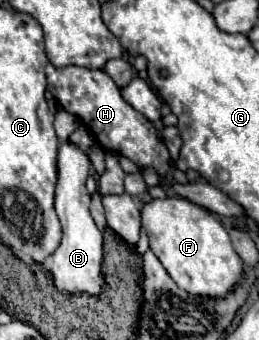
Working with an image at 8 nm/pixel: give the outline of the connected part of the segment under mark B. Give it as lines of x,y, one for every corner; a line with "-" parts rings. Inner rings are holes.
62,141
58,147
58,183
56,183
56,199
54,209
62,225
62,241
58,249
48,257
44,268
54,275
54,285
62,293
76,293
86,291
90,295
98,295
102,289
102,233
96,227
88,207
90,207
90,193
86,191
86,177
90,173
90,159
78,145
70,141

